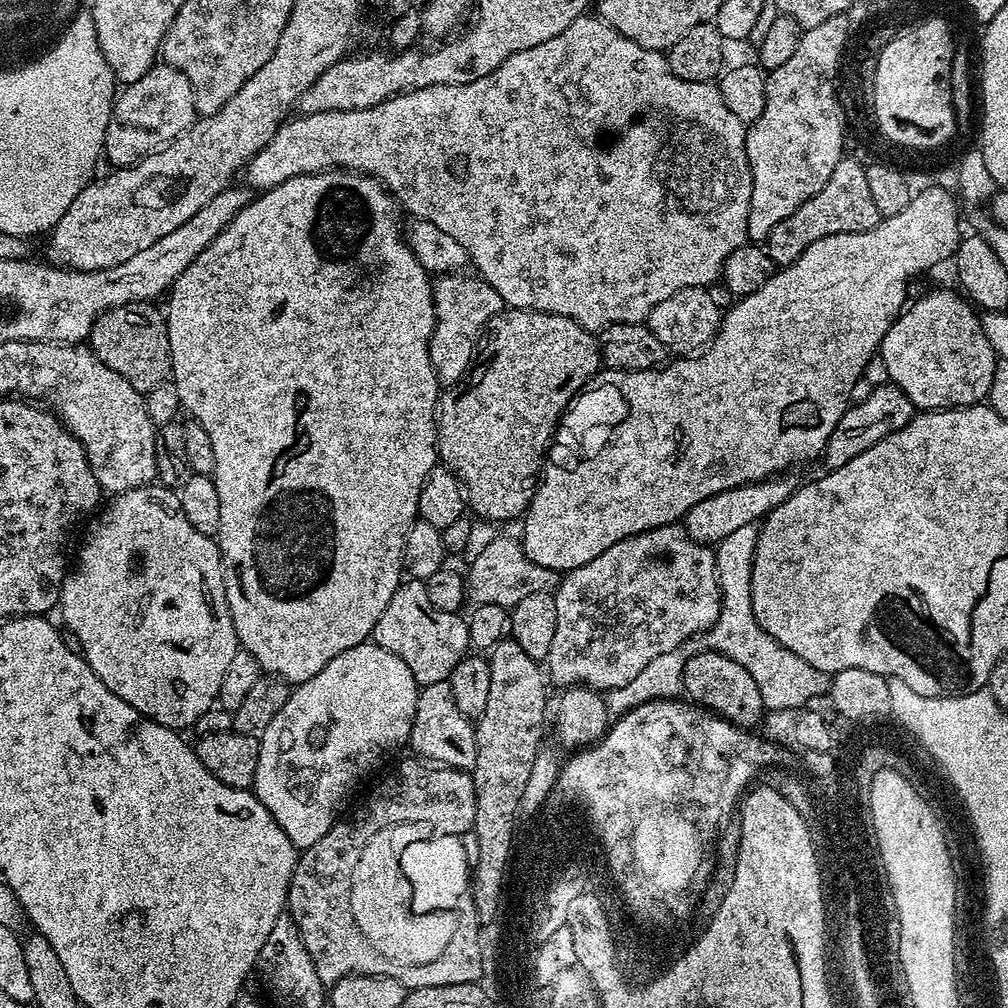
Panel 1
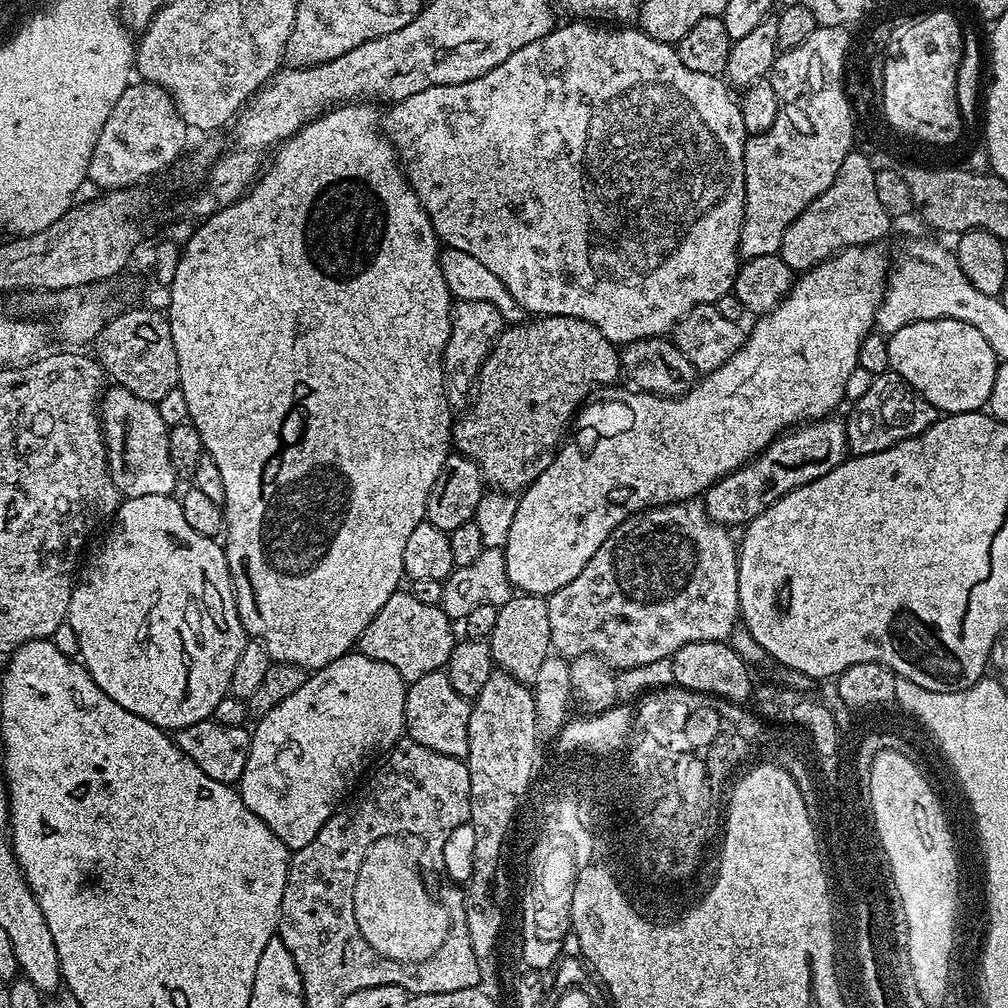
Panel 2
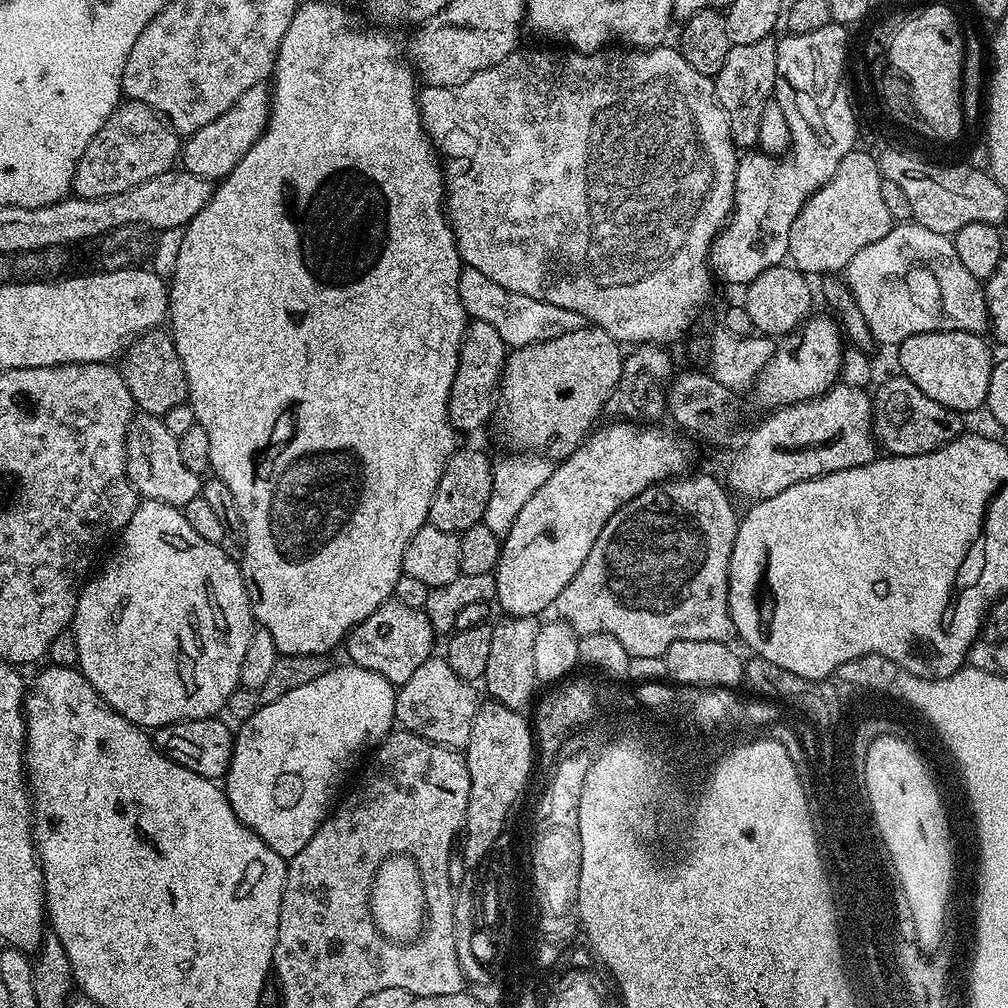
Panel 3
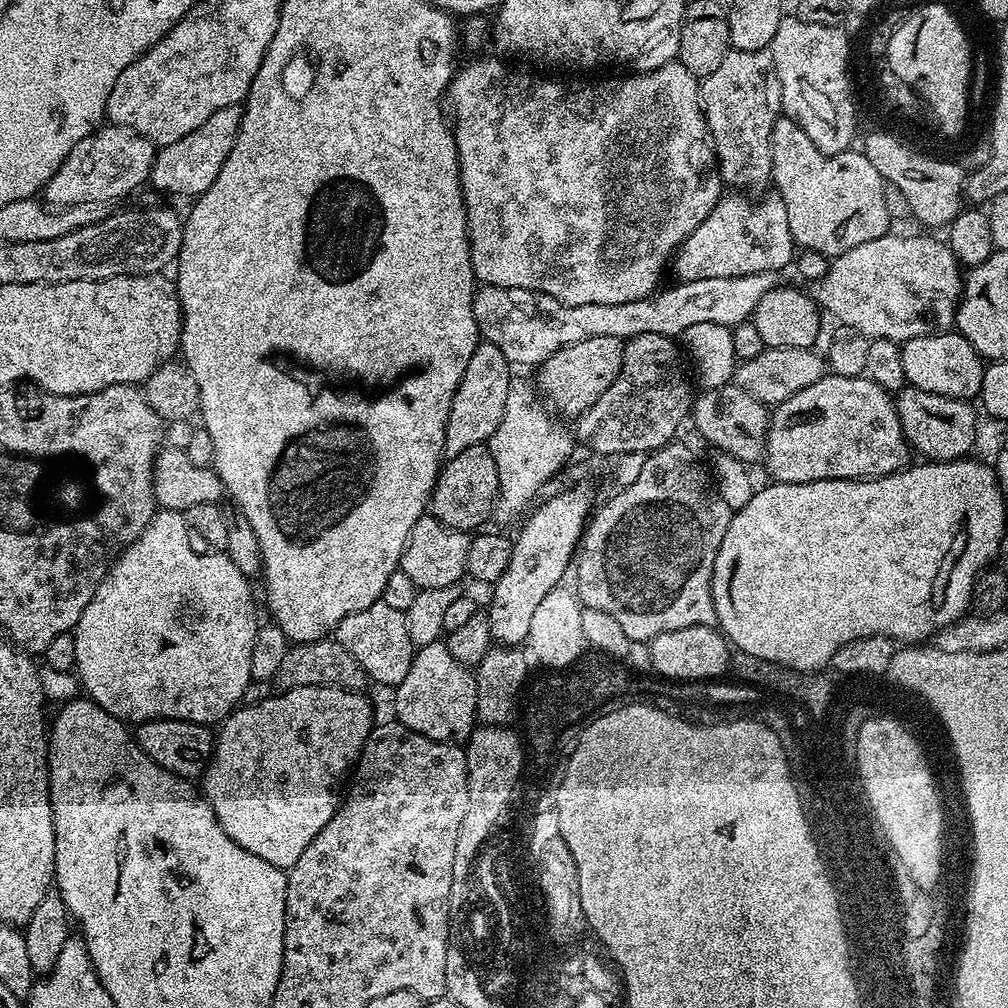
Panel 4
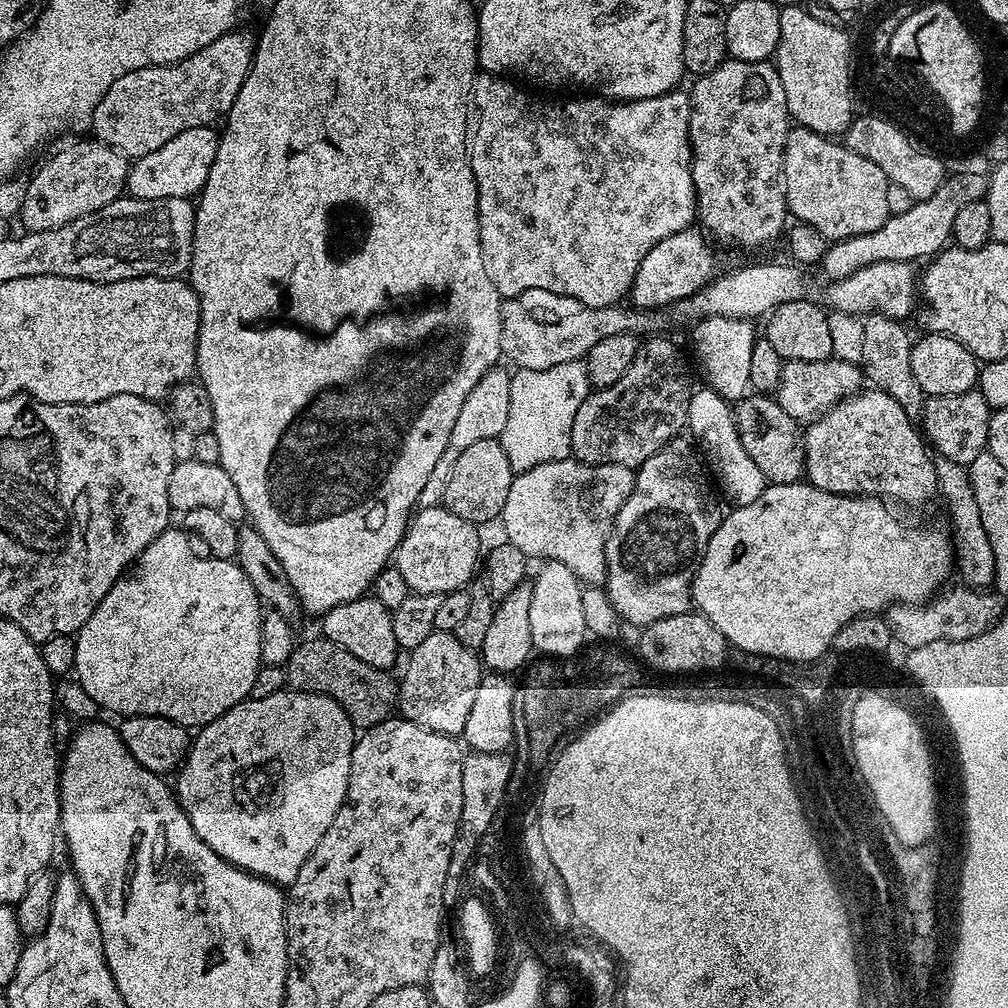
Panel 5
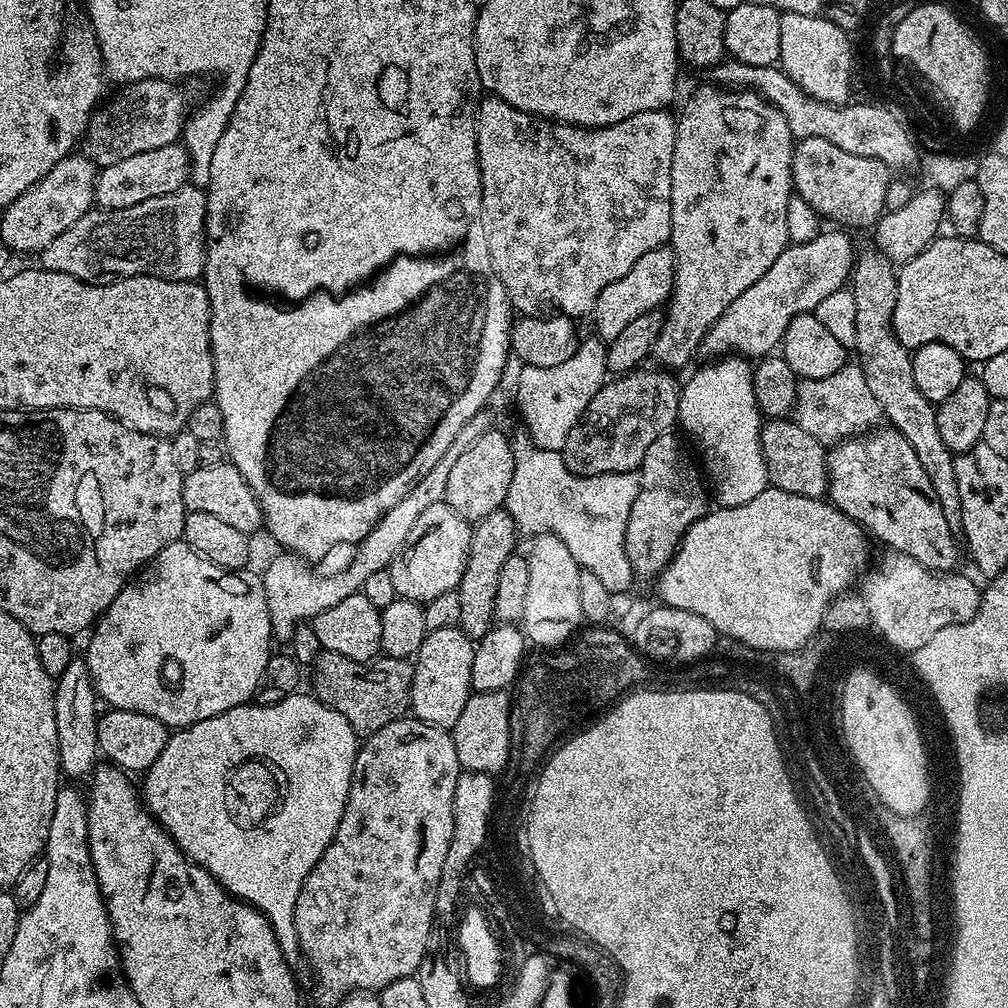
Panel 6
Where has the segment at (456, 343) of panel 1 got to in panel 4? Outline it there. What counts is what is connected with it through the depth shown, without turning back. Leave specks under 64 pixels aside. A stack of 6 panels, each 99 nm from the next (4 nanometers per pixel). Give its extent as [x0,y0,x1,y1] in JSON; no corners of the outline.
[444,342,514,457]

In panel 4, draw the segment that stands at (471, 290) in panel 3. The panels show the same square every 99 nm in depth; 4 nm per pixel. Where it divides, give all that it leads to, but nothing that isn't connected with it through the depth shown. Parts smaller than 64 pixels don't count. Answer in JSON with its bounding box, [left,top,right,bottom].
[474,272,778,366]

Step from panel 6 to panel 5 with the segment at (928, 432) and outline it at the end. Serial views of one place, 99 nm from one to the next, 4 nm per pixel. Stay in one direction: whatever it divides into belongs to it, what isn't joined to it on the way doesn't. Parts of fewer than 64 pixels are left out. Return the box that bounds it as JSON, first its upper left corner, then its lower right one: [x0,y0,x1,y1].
[859,312,994,589]

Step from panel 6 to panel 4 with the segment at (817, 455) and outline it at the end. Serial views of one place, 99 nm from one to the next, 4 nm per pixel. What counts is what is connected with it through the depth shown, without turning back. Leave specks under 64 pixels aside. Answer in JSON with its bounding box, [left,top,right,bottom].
[690,382,769,466]

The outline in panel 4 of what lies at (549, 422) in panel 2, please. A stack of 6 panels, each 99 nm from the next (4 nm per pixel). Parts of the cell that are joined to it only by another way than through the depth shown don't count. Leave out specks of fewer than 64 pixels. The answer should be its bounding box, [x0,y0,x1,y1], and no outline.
[534,338,623,418]

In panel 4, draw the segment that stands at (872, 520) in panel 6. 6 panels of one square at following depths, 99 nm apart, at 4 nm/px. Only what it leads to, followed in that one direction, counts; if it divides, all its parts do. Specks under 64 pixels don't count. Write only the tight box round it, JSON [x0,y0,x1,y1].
[762,374,909,484]

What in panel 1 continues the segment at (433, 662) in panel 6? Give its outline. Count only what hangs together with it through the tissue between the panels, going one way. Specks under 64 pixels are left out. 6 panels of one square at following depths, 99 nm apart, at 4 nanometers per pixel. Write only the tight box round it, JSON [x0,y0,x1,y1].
[410,680,476,770]

